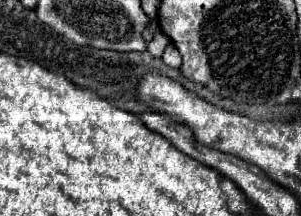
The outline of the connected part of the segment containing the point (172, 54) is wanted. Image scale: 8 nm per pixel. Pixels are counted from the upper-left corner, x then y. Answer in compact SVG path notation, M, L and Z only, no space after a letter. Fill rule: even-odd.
M168 45L166 47L166 51L164 51L164 57L162 57L162 61L168 65L168 67L180 67L180 53L178 53L178 49L174 47L174 45Z

